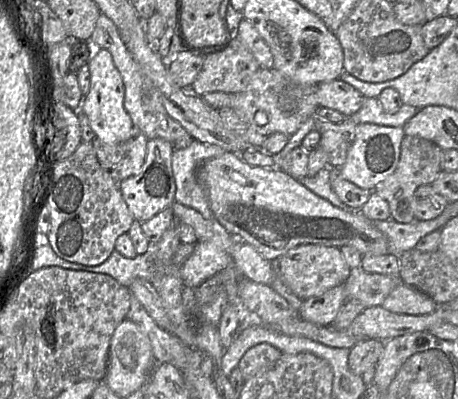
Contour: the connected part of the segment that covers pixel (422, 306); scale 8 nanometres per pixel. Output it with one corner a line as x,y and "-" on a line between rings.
399,283
388,295
382,308
399,315
429,315
436,311
437,304
419,290

